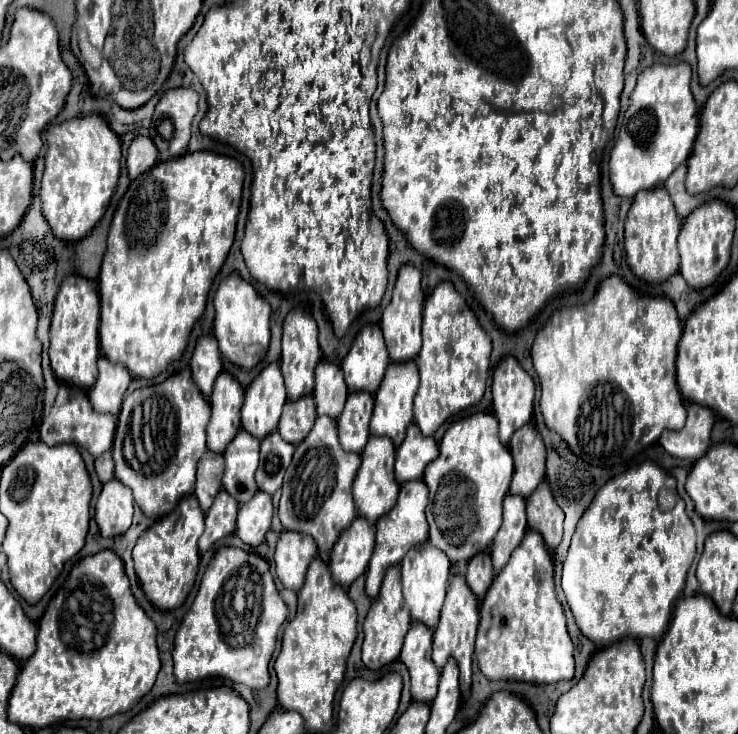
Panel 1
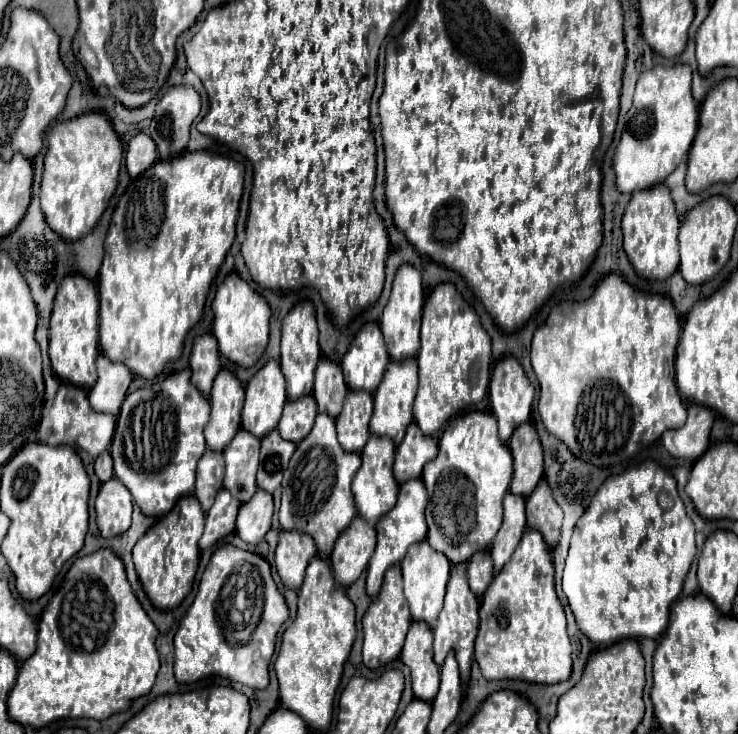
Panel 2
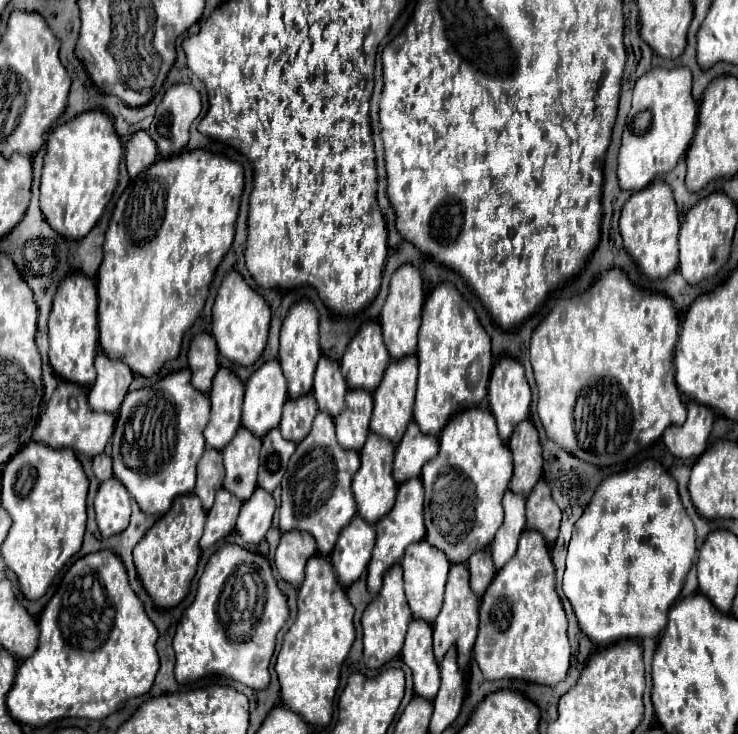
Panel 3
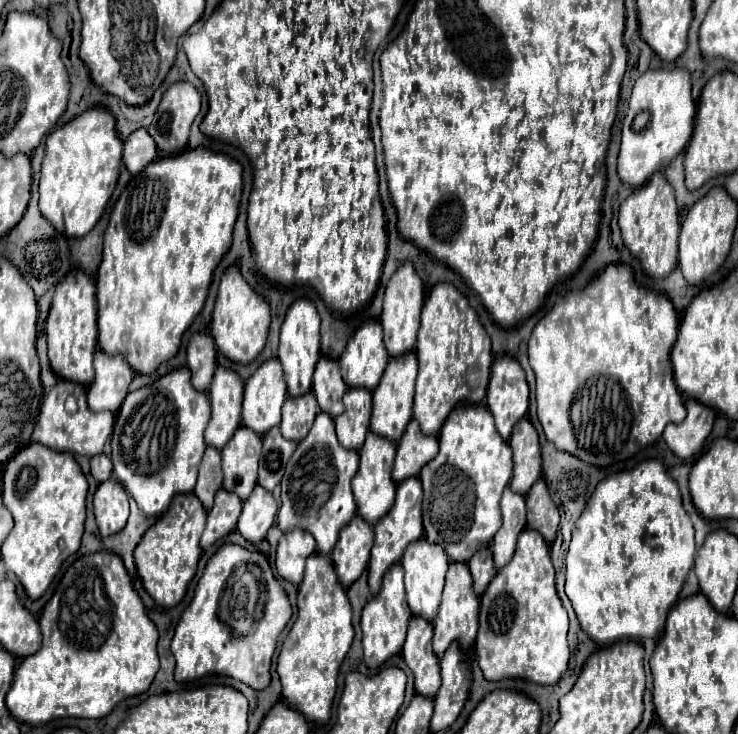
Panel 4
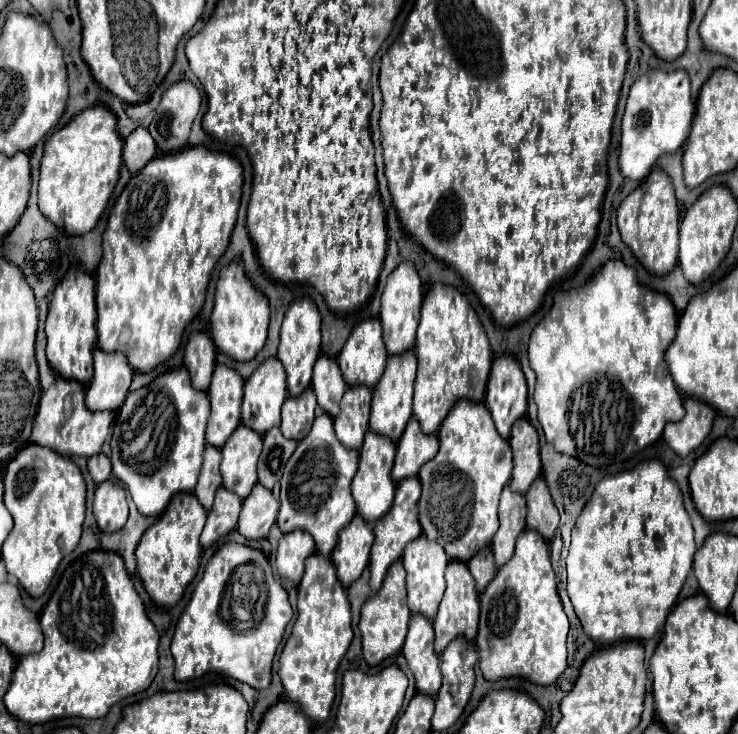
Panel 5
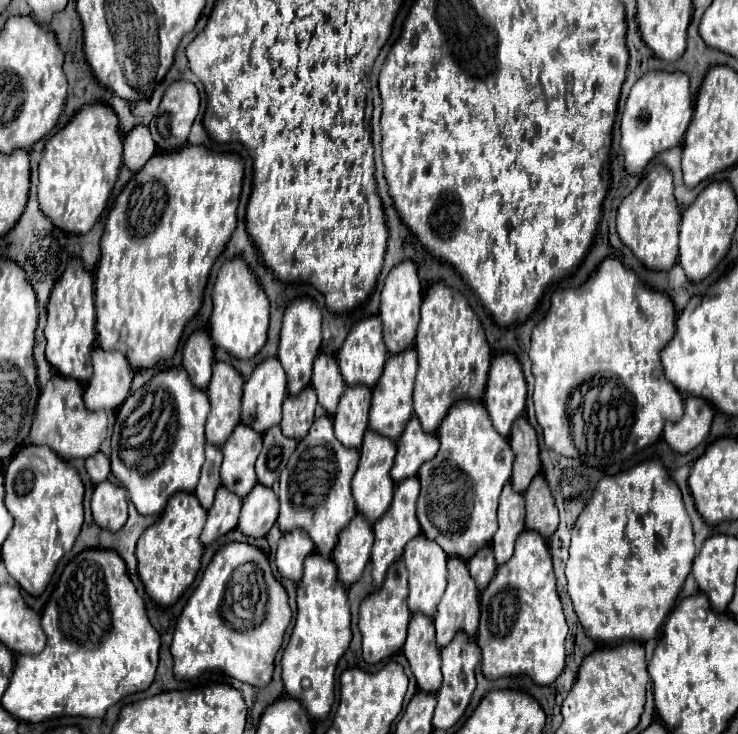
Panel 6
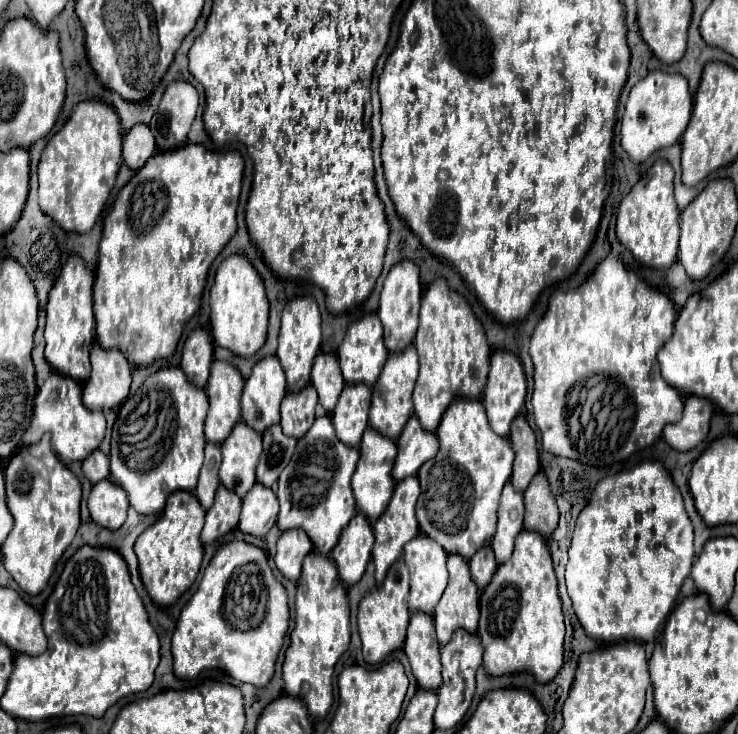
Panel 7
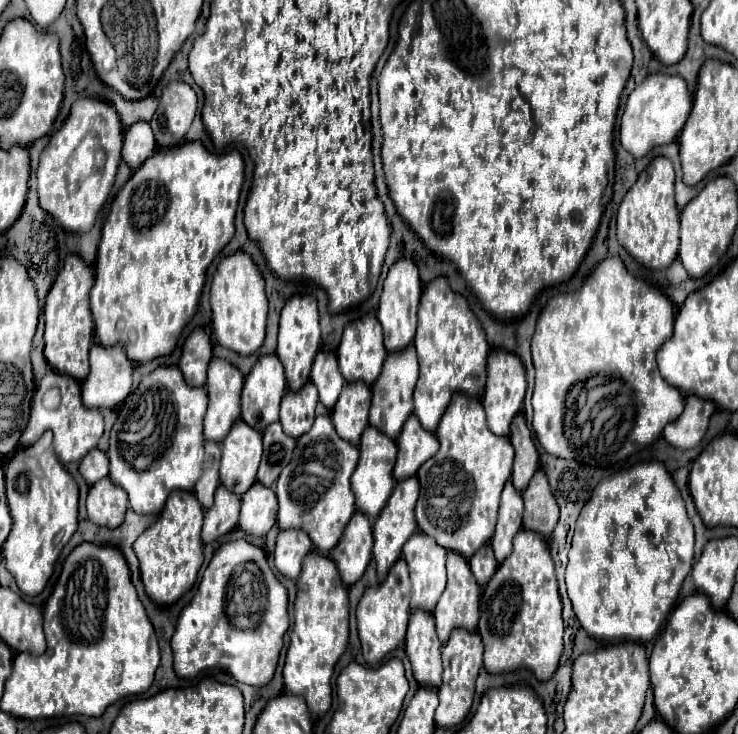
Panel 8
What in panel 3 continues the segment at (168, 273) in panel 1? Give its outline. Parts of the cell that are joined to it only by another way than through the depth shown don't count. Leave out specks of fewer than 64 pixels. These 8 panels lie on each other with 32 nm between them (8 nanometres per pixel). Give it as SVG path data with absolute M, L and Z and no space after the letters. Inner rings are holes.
M184 150L182 154L154 162L146 172L130 180L110 218L104 240L104 260L98 270L98 328L100 348L114 360L126 360L140 376L154 376L168 360L178 358L184 332L200 316L210 282L234 240L244 168L208 150Z

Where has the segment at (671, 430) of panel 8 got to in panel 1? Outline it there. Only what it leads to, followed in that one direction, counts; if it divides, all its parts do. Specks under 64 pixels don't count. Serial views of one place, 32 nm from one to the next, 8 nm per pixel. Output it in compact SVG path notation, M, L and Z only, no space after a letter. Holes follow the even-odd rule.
M700 404L688 406L686 426L678 432L664 432L660 444L674 458L698 460L710 446L710 430L714 424L714 412Z

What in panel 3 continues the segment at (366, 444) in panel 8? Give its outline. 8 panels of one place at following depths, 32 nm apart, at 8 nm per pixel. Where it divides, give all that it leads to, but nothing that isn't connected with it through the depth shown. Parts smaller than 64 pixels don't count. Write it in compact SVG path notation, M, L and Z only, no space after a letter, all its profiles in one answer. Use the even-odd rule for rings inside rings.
M370 434L360 452L360 460L362 460L362 466L352 480L352 492L354 492L354 500L358 506L358 514L368 524L376 524L386 512L390 512L390 508L394 506L394 500L396 500L396 492L398 492L398 484L392 478L394 444L390 440L384 440L378 434Z

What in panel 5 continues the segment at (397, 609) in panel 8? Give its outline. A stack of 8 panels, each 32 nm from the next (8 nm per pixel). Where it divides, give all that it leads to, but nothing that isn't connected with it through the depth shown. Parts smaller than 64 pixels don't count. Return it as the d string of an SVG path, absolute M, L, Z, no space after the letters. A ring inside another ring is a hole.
M394 562L384 578L382 588L364 602L362 606L362 618L360 618L360 630L362 630L362 648L364 648L364 660L368 666L378 666L386 658L400 652L404 640L406 640L406 628L410 620L410 610L406 606L406 572L402 562Z

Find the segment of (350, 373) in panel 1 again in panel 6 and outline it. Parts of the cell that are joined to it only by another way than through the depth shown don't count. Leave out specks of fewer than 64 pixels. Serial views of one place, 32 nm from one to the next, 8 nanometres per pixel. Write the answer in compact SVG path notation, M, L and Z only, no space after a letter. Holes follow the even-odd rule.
M370 316L354 324L336 358L348 386L364 384L374 388L388 358L380 318Z

